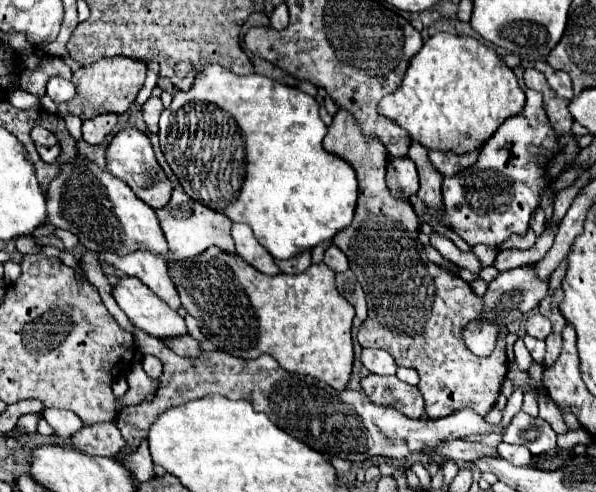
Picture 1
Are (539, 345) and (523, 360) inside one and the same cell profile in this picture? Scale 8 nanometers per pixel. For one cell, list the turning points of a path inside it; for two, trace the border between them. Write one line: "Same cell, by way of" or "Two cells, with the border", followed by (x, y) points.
Two cells, with the border (523, 340), (525, 346), (527, 347), (527, 350), (529, 351), (529, 354), (531, 355), (531, 358), (533, 359), (533, 362)

